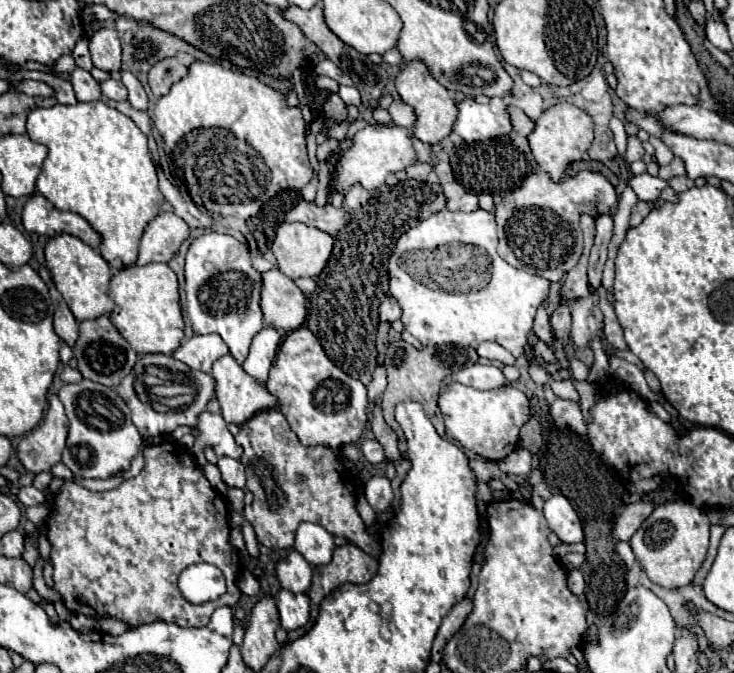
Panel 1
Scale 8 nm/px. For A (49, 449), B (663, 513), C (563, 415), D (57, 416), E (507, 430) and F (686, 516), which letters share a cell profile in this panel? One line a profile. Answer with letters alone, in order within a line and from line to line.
A D
B F
C
E

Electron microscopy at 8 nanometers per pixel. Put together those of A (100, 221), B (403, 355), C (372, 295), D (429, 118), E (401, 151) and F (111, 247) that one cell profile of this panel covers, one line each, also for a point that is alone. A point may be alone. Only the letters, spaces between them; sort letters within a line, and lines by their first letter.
A F
B
C
D
E

